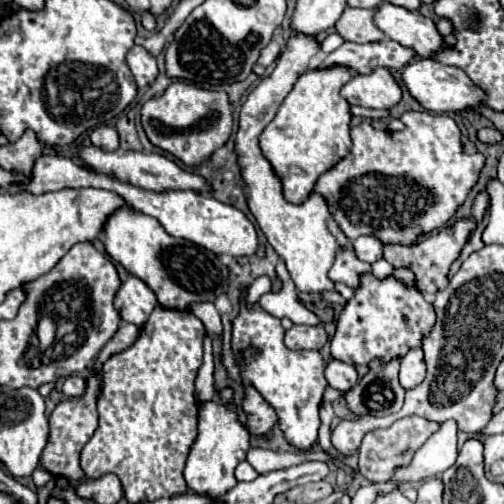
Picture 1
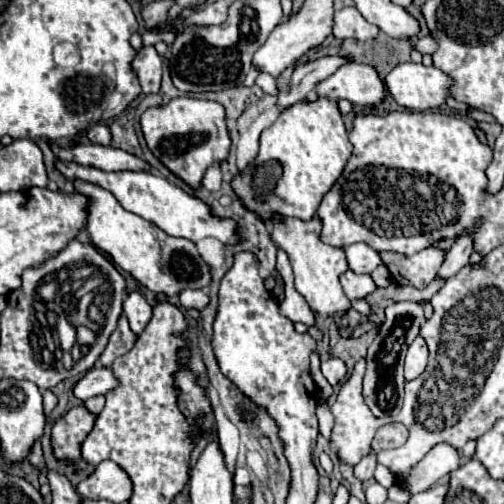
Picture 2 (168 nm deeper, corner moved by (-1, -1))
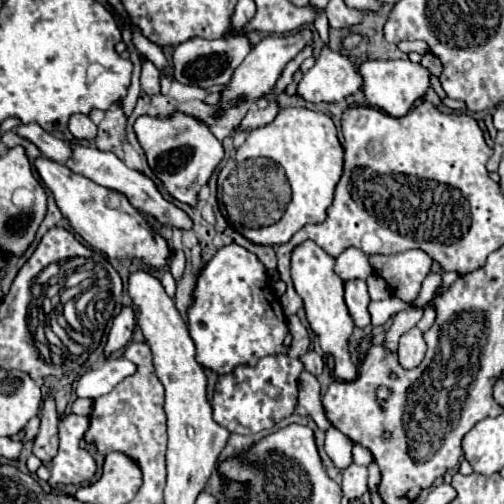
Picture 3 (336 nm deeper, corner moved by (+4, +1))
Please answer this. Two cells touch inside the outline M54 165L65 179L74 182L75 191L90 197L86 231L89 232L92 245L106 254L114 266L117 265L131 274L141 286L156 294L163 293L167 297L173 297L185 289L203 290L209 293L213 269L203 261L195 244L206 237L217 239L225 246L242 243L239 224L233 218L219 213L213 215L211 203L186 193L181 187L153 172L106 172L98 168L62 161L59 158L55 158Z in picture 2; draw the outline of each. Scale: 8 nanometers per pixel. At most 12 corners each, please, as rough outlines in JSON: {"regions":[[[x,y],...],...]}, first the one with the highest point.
{"regions":[[[55,158],[69,181],[107,189],[167,235],[242,243],[233,218],[153,172]],[[99,185],[92,245],[141,286],[173,297],[209,293],[196,243],[167,235]]]}

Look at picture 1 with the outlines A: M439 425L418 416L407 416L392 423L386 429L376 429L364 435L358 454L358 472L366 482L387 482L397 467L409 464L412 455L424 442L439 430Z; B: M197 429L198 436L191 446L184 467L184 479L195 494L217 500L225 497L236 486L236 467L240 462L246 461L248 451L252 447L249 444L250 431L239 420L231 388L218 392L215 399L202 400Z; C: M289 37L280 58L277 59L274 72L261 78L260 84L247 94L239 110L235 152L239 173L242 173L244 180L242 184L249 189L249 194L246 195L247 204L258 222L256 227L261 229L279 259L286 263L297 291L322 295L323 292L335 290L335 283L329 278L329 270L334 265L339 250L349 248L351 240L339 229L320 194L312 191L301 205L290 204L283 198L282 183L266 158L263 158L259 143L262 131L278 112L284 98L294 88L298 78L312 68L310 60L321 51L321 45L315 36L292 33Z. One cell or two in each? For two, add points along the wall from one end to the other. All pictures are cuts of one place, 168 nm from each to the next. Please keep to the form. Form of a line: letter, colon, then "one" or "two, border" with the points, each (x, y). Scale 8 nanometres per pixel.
A: one
B: one
C: one

